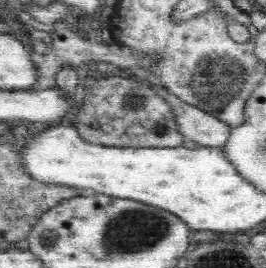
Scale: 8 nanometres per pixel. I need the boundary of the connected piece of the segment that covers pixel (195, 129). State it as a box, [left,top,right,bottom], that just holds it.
[153,87,232,148]

